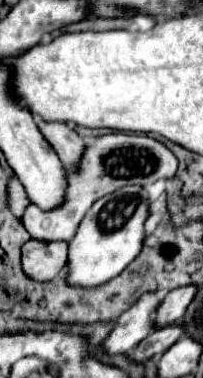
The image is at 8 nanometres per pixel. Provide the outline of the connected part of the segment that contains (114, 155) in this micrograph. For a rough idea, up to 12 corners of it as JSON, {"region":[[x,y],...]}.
{"region":[[107,133],[67,171],[67,199],[33,203],[33,239],[71,241],[89,207],[125,185],[177,173],[175,155],[149,135]]}

